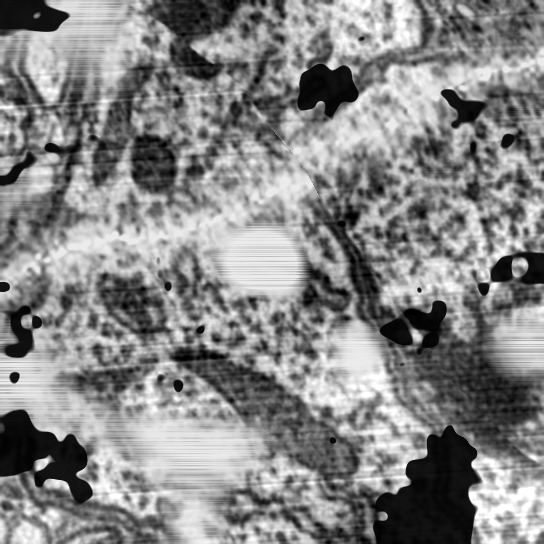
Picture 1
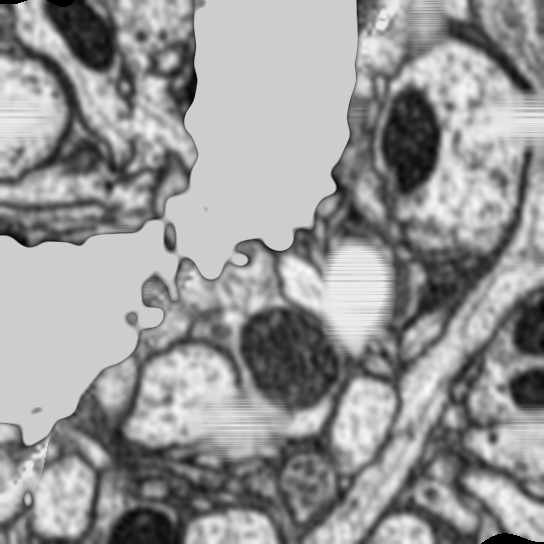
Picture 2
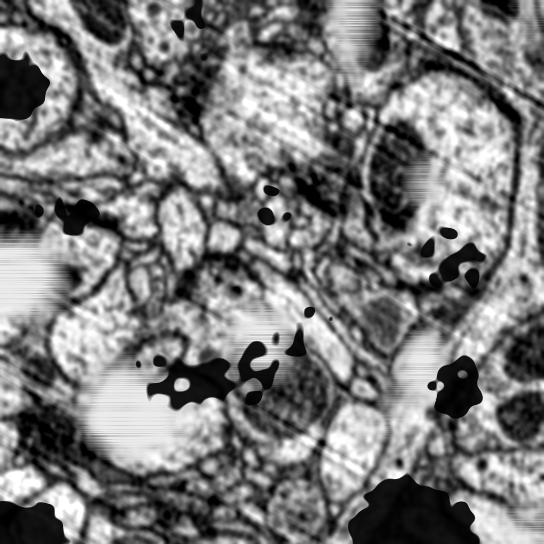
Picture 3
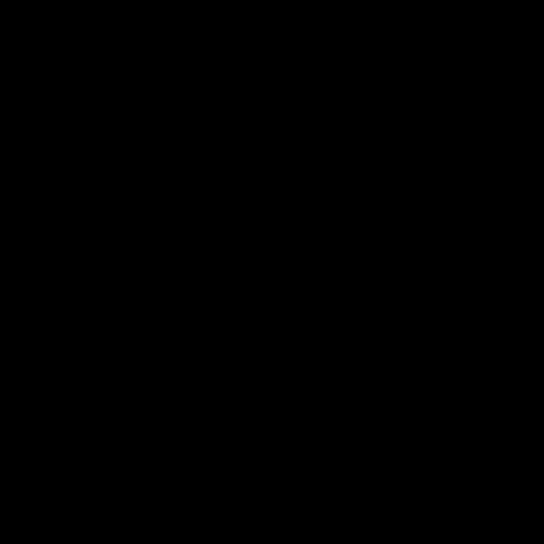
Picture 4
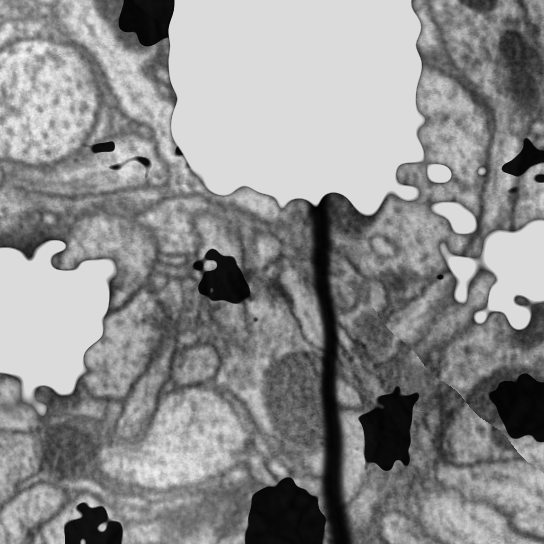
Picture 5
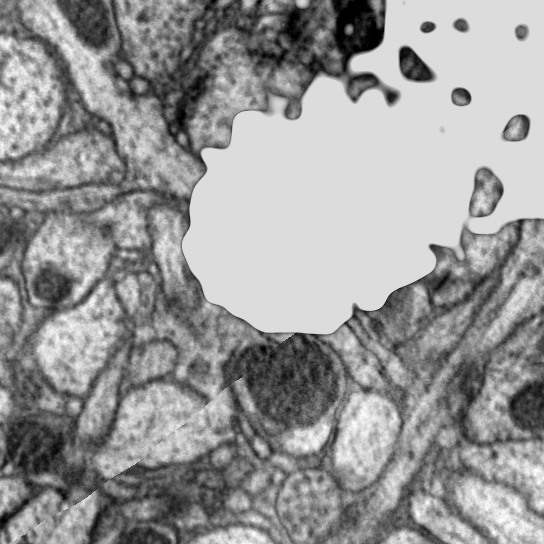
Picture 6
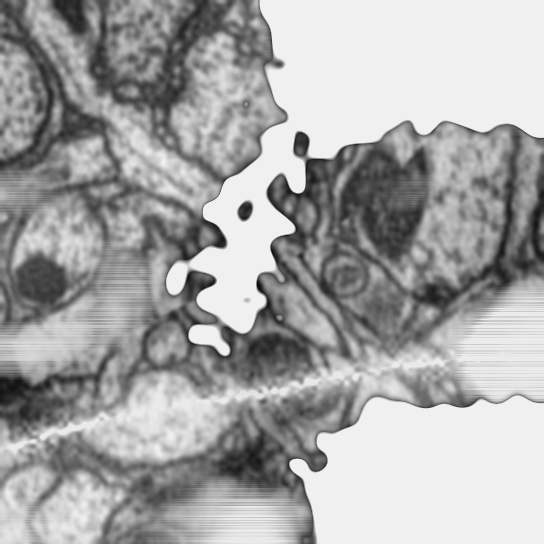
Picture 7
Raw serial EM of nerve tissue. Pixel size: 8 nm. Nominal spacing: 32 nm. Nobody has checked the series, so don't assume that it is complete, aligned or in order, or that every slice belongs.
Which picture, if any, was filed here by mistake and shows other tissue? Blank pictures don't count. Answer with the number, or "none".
1

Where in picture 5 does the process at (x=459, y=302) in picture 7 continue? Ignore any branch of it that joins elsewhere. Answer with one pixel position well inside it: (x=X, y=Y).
(x=406, y=326)

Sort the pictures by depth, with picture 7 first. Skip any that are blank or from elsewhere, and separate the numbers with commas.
7, 5, 6, 3, 2

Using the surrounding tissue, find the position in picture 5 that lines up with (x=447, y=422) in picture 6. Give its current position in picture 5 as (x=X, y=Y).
(x=425, y=444)

